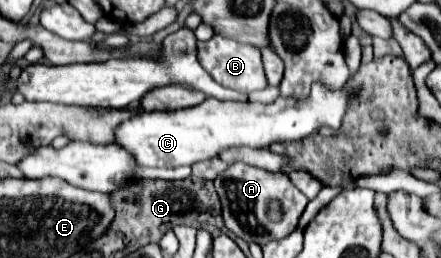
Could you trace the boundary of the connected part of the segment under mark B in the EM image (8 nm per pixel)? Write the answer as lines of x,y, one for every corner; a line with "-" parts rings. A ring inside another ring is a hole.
214,35
206,43
198,41
198,61
212,75
212,79
224,87
250,93
256,89
264,89
268,85
264,77
264,69
262,69
260,49
256,45
248,45
248,43
240,43
222,35

